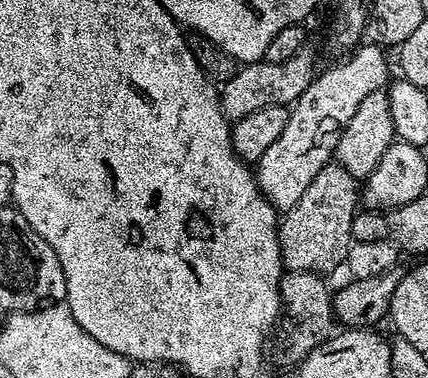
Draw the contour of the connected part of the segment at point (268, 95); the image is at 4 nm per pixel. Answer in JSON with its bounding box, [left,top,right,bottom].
[219,46,317,121]

